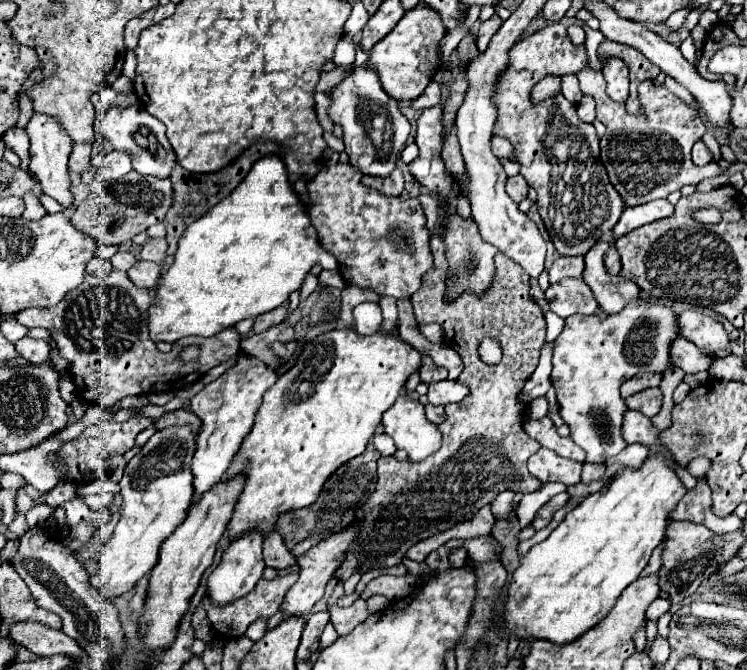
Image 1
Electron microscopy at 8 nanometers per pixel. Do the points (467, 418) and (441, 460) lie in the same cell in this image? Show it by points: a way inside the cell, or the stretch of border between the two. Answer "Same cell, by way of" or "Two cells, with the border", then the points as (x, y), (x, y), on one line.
Same cell, by way of (456, 437)

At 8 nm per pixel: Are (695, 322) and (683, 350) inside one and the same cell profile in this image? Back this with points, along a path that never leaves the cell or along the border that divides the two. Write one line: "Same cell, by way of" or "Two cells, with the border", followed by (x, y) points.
Two cells, with the border (680, 335), (683, 335), (689, 342), (695, 344), (704, 353), (710, 353), (710, 355), (718, 356), (719, 358)

